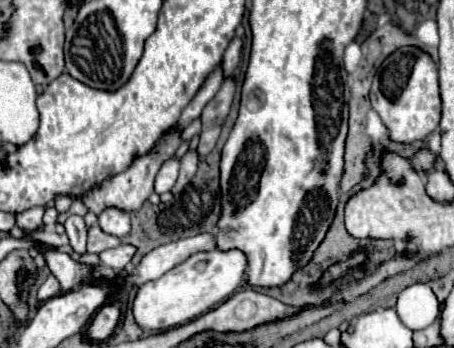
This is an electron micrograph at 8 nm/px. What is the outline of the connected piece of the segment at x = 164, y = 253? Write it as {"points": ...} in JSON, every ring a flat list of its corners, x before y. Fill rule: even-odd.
{"points":[[210,232,176,240,176,242,158,246,150,254,146,254,142,262,136,266,134,274,128,278,132,284,142,286,144,282,156,280,162,274,166,274,170,268,182,264,182,260,188,260,190,256,194,256,194,252,212,252,212,250,216,250,216,244,214,244,214,234]]}

